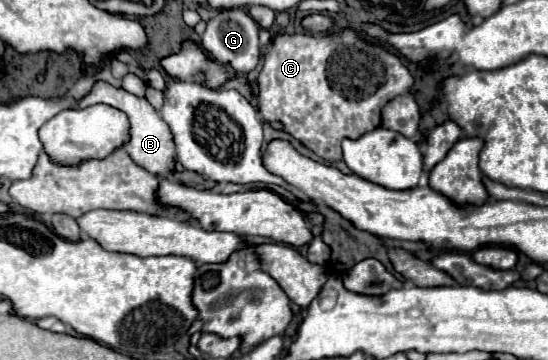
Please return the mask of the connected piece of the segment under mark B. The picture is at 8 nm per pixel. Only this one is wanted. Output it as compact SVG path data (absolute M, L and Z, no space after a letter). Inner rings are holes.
M97 83L91 93L87 93L81 101L79 107L85 109L89 105L109 105L119 111L123 111L129 117L129 141L123 145L123 149L129 153L129 157L149 173L153 173L157 179L171 179L175 175L175 165L177 165L177 149L173 145L173 135L171 129L165 125L165 121L159 117L159 113L147 103L147 99L135 97L123 89L115 89L109 83Z

